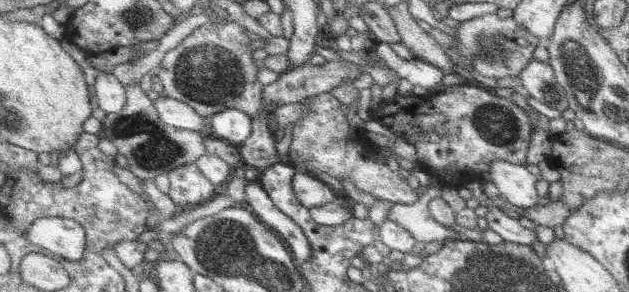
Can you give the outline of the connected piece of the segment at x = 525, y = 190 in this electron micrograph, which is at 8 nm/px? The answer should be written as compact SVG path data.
M495 161L488 172L494 187L499 189L499 197L509 205L527 209L542 202L535 189L538 177L529 173L526 166Z

